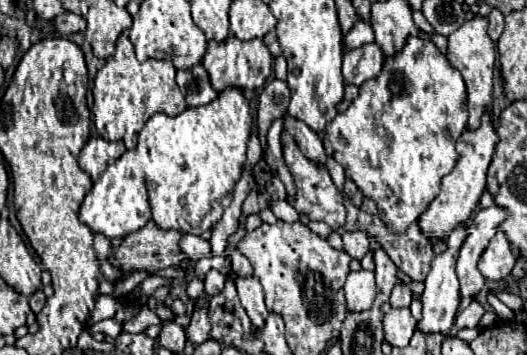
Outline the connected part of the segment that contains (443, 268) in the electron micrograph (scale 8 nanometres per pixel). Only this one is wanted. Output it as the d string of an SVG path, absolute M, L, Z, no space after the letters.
M465 224L457 226L447 238L449 248L443 254L437 254L431 262L431 272L425 278L425 290L421 294L423 318L417 322L417 330L423 332L423 334L435 334L435 332L449 334L451 328L453 328L455 314L457 314L457 308L459 308L459 280L457 280L457 274L455 274L455 262L457 262L457 252L459 252L465 236L467 236L467 226Z

